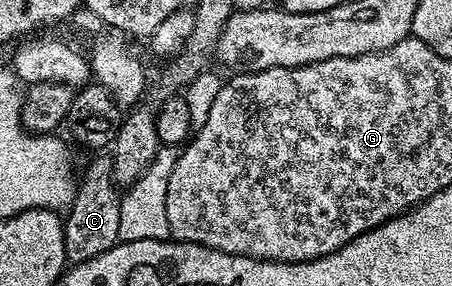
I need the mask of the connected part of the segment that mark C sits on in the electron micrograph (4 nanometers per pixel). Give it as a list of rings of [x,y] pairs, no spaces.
[[[109,156],[94,158],[97,159],[90,164],[85,179],[82,182],[80,179],[73,202],[68,206],[63,218],[65,257],[73,264],[95,260],[95,256],[103,256],[103,252],[116,246],[119,241],[120,202],[123,194],[113,180],[113,160]]]

